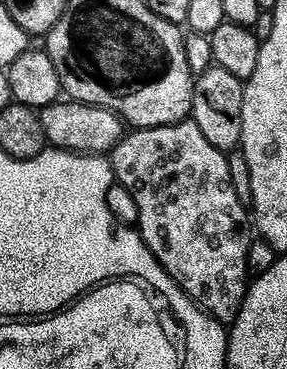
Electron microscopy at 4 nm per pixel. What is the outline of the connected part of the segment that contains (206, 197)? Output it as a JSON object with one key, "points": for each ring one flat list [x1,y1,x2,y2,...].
{"points":[[191,120,170,126,146,126,122,133,111,151,114,179,129,193,137,209,136,229,155,260,177,281,177,287,200,310,222,324,232,324,247,289,247,248,251,241,251,214,231,184,226,151,215,148]]}

